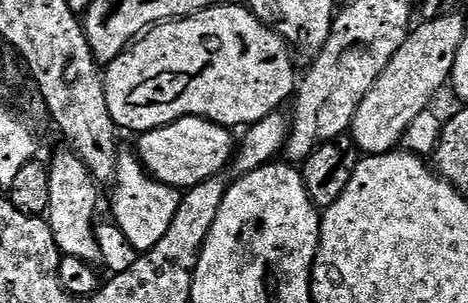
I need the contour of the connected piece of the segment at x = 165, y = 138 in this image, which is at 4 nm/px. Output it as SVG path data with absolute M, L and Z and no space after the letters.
M187 116L181 120L175 120L173 124L167 124L161 128L155 128L143 133L139 137L140 148L138 155L145 172L154 177L160 184L169 184L177 190L187 190L206 182L212 176L219 176L231 165L234 155L234 136L223 124L215 124L209 120L203 120L201 116Z

